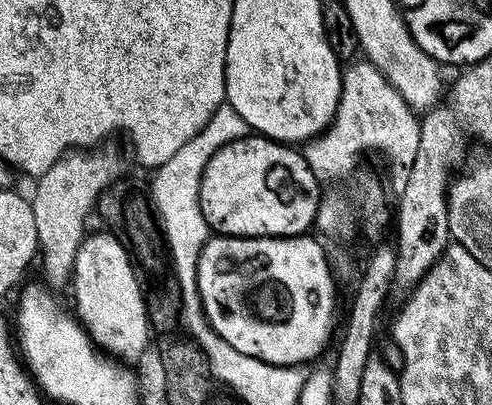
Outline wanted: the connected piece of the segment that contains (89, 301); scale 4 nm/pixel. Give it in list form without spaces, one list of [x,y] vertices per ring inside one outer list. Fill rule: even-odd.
[[[99,231],[93,235],[86,235],[82,240],[79,250],[75,254],[75,266],[73,267],[73,300],[77,303],[75,315],[85,331],[93,339],[98,348],[121,362],[133,362],[145,352],[149,344],[149,311],[145,309],[145,293],[142,281],[137,275],[137,269],[133,267],[133,260],[129,256],[129,250],[113,235],[112,232]]]

